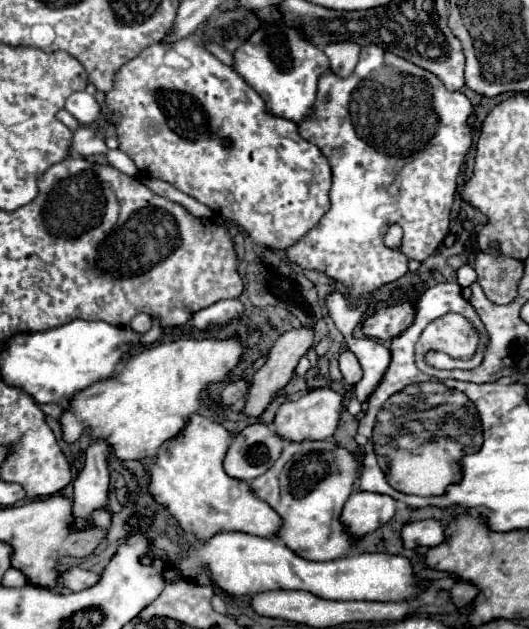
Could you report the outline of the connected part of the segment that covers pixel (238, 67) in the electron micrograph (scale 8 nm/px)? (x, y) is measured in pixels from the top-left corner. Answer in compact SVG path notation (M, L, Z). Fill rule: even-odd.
M263 29L263 33L255 33L239 53L233 53L233 57L235 71L263 97L273 115L301 123L315 113L317 83L321 75L329 71L329 61L319 47L307 45L299 33L291 33L291 29Z

